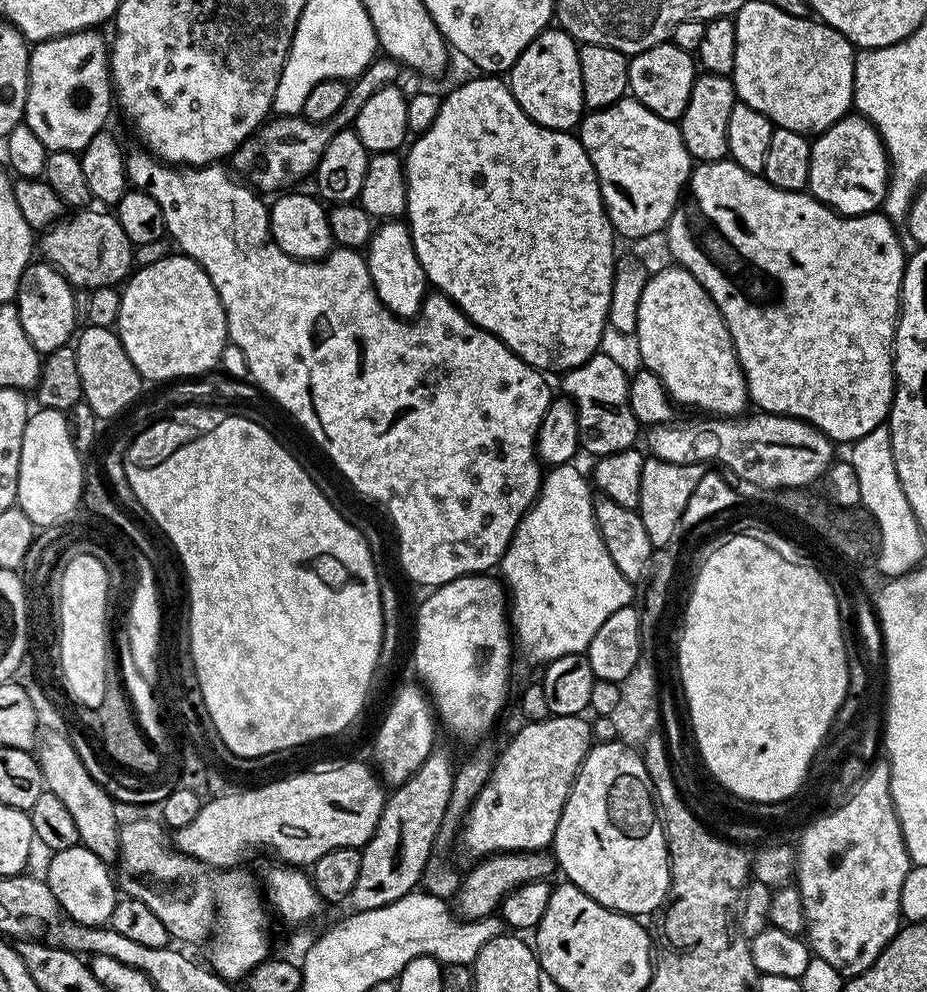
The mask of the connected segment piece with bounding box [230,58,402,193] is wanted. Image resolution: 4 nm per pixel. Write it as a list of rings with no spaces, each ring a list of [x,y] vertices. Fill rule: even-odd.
[[[376,58],[360,76],[351,81],[341,109],[329,120],[314,122],[299,115],[283,115],[267,121],[232,153],[230,164],[233,164],[231,164],[233,171],[237,175],[240,173],[246,176],[244,178],[249,185],[261,193],[272,191],[275,193],[284,187],[295,185],[292,183],[306,175],[309,177],[321,160],[330,138],[343,128],[352,128],[358,118],[358,110],[366,106],[370,94],[378,94],[378,90],[382,90],[385,86],[395,85],[396,75],[399,72],[402,72],[402,68],[395,60]]]

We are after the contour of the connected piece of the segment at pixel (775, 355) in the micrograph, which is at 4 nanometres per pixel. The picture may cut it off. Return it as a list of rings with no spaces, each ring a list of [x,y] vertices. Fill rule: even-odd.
[[[731,158],[715,160],[709,164],[697,163],[692,175],[688,178],[686,195],[677,204],[666,229],[668,248],[679,267],[684,268],[710,294],[710,298],[718,306],[726,326],[730,330],[730,338],[734,342],[734,350],[738,354],[738,362],[744,371],[748,383],[749,401],[761,413],[792,416],[812,424],[829,437],[833,442],[847,440],[853,442],[870,434],[876,427],[883,425],[892,409],[892,389],[894,387],[894,341],[896,338],[896,322],[900,314],[900,287],[904,281],[904,265],[906,251],[896,237],[897,225],[879,211],[867,216],[841,216],[807,191],[791,192],[774,186],[764,179],[763,175],[742,170]]]

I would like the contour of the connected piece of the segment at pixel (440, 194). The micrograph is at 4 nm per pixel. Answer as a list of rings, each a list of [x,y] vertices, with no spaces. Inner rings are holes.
[[[480,74],[477,77],[477,80],[468,80],[465,84],[458,85],[449,96],[445,95],[440,101],[438,118],[407,145],[408,156],[403,157],[404,173],[408,175],[406,223],[412,231],[418,262],[422,262],[422,270],[428,275],[429,285],[435,291],[443,292],[451,298],[460,307],[460,311],[469,316],[477,326],[498,337],[515,356],[522,358],[530,366],[548,374],[563,374],[570,368],[582,366],[582,362],[596,355],[602,334],[605,328],[609,327],[608,307],[612,297],[614,271],[614,229],[608,220],[608,213],[604,211],[604,200],[600,197],[600,183],[596,171],[579,139],[571,131],[560,132],[556,128],[544,128],[531,120],[522,110],[522,106],[518,106],[511,87],[505,81],[503,84],[499,75]]]

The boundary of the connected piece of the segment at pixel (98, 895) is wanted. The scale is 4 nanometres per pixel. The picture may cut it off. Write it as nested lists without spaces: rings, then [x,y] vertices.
[[[77,846],[62,848],[51,853],[46,881],[60,903],[60,910],[69,921],[80,924],[104,926],[112,919],[112,911],[118,899],[112,885],[109,865],[96,857],[89,848]]]

